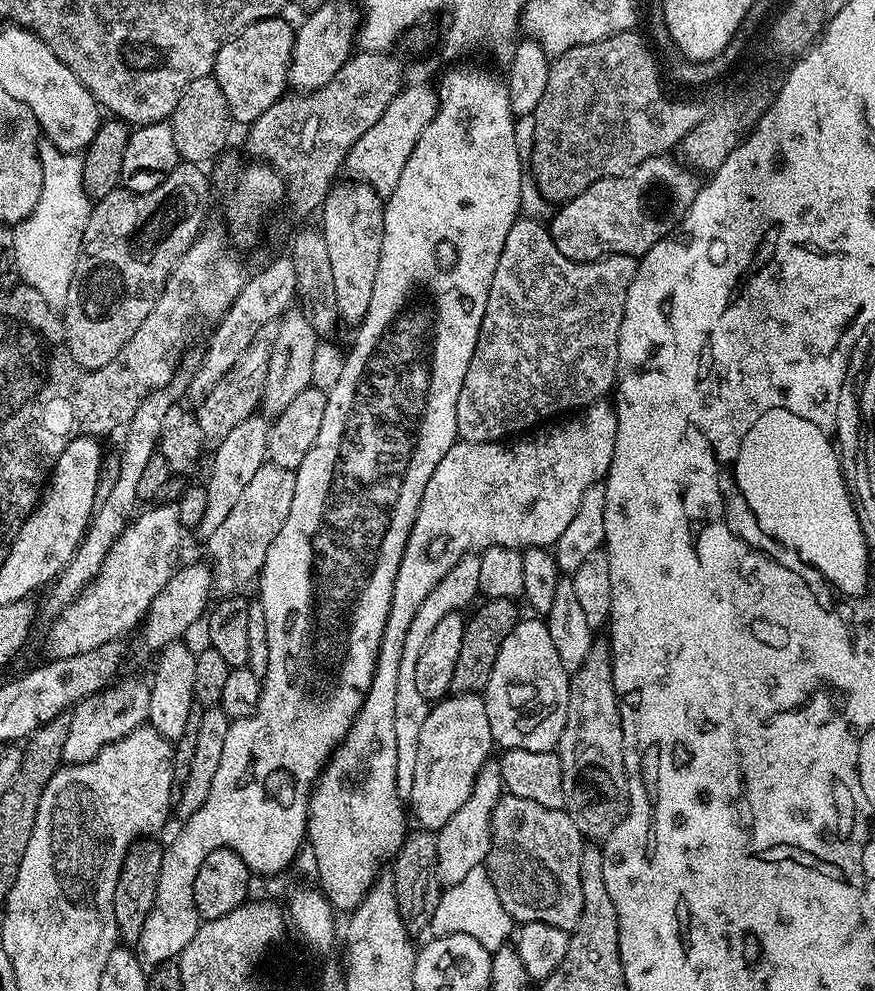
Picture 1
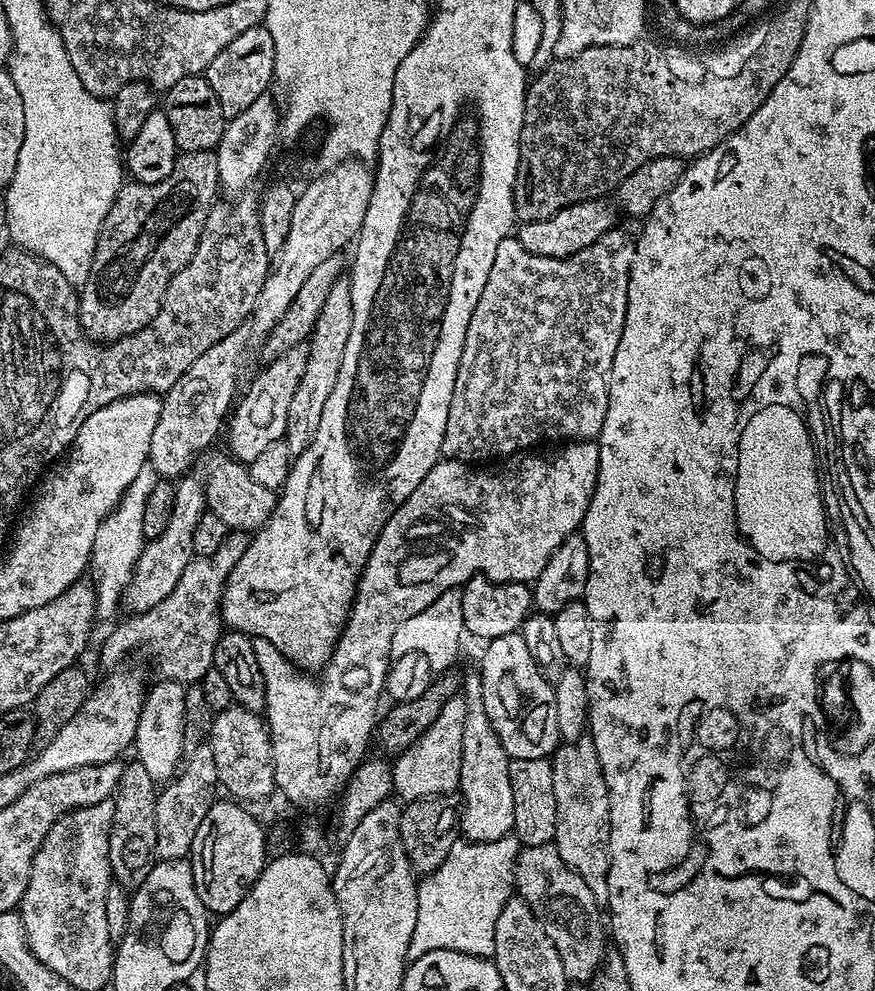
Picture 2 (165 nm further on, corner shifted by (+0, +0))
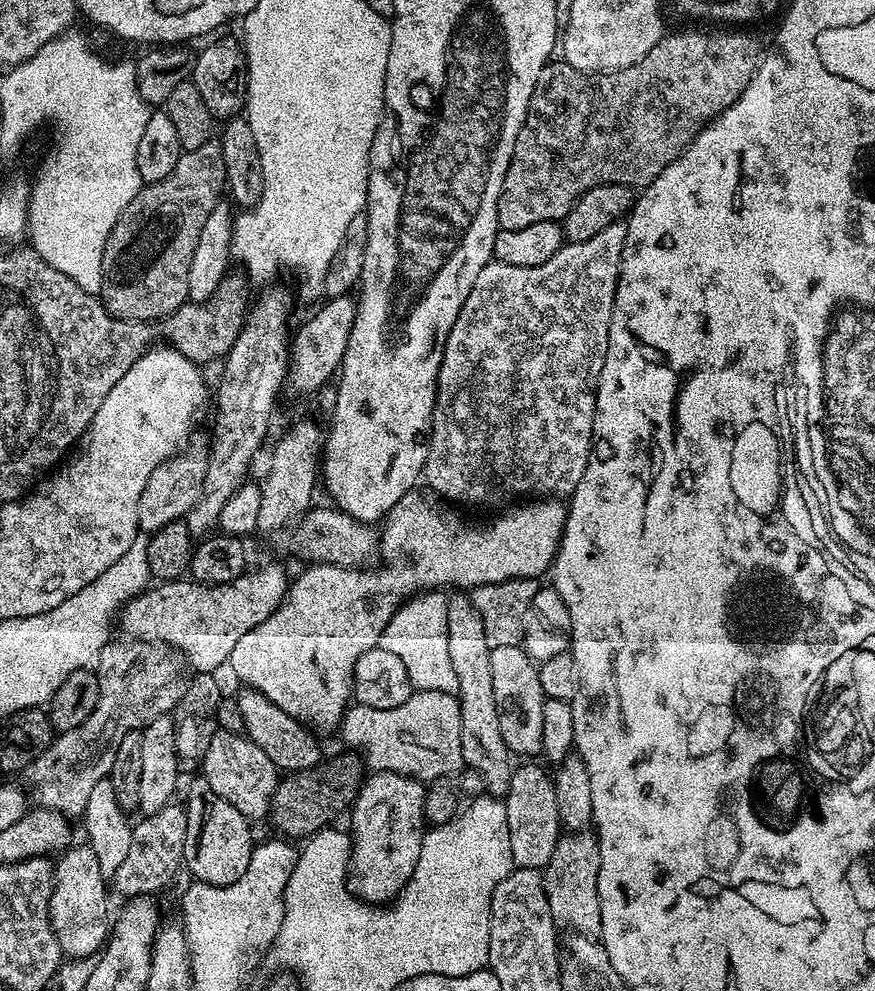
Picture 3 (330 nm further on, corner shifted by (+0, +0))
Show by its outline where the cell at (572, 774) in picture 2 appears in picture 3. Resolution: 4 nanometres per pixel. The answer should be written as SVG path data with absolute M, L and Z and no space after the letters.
M585 830L575 838L561 835L550 862L542 870L546 902L550 902L550 914L557 929L572 928L576 934L599 933L602 914L598 902L598 866L600 865L600 842L591 831Z

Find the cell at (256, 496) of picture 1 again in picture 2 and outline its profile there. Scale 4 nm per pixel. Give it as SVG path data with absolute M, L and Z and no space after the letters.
M229 531L228 537L214 550L214 554L209 556L196 556L188 565L186 570L182 570L182 578L178 578L178 586L145 612L137 612L129 615L129 620L124 620L108 636L108 641L104 644L104 649L100 652L100 660L104 664L116 664L127 652L132 652L135 648L149 648L152 656L156 659L156 668L159 674L166 680L177 680L179 684L185 686L195 685L204 679L204 675L210 671L214 662L214 646L218 642L222 631L222 617L220 611L220 600L224 596L224 586L227 584L234 566L238 566L238 558L246 554L250 536L247 532Z

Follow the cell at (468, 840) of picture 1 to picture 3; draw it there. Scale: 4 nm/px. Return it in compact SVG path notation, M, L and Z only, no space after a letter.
M453 591L447 602L447 649L452 669L457 674L456 697L460 706L462 756L465 765L483 778L485 791L494 798L502 798L509 790L514 762L512 753L502 738L498 726L497 703L491 681L489 643L481 616L474 610L471 597L463 591Z

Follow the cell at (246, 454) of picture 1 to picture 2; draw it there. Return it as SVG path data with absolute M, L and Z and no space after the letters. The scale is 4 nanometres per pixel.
M307 343L296 344L290 350L286 350L286 354L282 354L277 360L267 361L263 365L265 368L253 378L252 385L249 386L245 394L243 391L239 400L235 403L234 409L230 414L230 419L226 424L226 436L228 432L229 448L227 448L227 451L235 459L239 460L241 464L245 466L252 464L254 458L258 458L258 454L262 454L262 450L266 450L266 446L284 439L286 413L290 410L290 398L294 398L294 390L298 390L298 382L302 382L302 370L306 370L308 349L309 345Z

